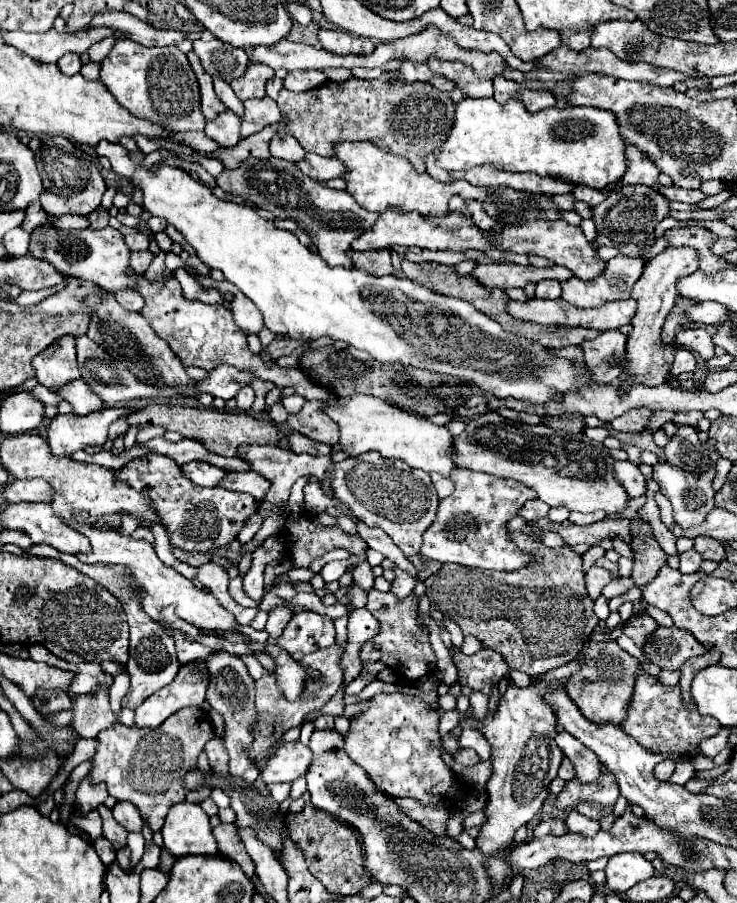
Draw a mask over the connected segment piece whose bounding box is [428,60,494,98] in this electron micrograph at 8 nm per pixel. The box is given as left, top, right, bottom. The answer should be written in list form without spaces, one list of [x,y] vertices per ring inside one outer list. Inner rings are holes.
[[[430,60],[430,70],[436,74],[452,80],[456,88],[460,88],[466,96],[470,98],[490,98],[494,94],[492,90],[492,80],[476,78],[468,66],[462,66],[460,62],[438,62]]]

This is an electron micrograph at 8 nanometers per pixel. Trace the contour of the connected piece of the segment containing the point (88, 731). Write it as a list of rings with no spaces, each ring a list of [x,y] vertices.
[[[98,688],[90,694],[70,696],[72,700],[72,726],[82,738],[92,738],[100,730],[106,730],[118,722],[118,716],[110,708],[110,690]]]

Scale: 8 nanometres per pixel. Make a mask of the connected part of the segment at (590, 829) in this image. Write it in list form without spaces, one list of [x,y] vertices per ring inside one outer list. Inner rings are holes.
[[[572,810],[572,812],[568,814],[566,824],[568,824],[568,830],[570,830],[570,832],[574,832],[574,834],[586,834],[586,836],[594,836],[594,834],[600,830],[598,821],[588,820],[586,816],[578,814],[576,810]]]

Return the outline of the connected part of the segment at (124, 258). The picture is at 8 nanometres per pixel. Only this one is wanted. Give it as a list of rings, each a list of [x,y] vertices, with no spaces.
[[[36,226],[32,232],[32,240],[38,240],[44,246],[42,258],[46,262],[50,262],[52,266],[56,266],[56,270],[60,274],[90,280],[108,292],[114,292],[118,288],[134,288],[136,290],[134,280],[128,278],[128,274],[126,274],[128,264],[130,264],[130,250],[124,244],[122,234],[112,226],[106,226],[100,230],[92,230],[92,228],[62,230],[56,226],[50,226],[50,228]]]

